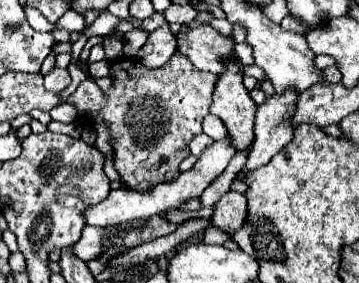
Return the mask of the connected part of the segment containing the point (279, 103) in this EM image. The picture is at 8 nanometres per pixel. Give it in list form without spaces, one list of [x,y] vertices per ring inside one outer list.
[[[289,91],[289,95],[273,95],[267,97],[265,103],[257,105],[255,115],[255,141],[249,151],[247,165],[237,175],[239,181],[247,177],[253,169],[267,165],[273,155],[277,155],[291,139],[293,129],[289,127],[289,115],[293,115],[293,107],[297,103],[297,95]]]

